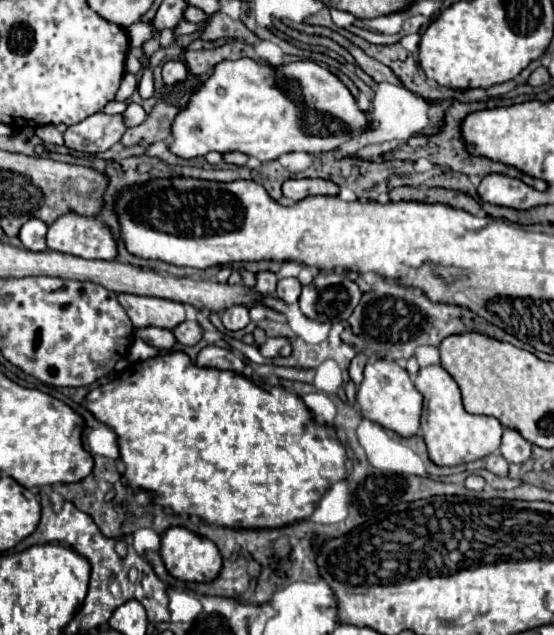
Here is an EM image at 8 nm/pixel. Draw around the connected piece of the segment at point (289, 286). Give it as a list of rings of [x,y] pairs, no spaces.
[[[281,279],[277,283],[277,293],[275,295],[285,303],[297,303],[299,295],[301,295],[301,285],[299,285],[297,279]]]

